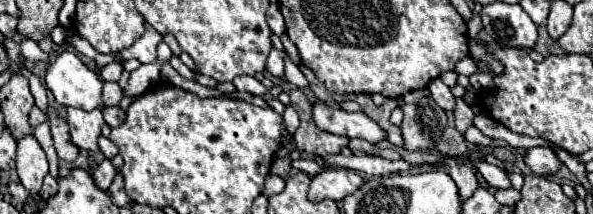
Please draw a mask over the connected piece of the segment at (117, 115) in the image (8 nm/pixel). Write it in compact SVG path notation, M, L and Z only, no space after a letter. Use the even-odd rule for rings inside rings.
M103 107L103 115L109 127L119 127L125 121L125 111L121 107Z

